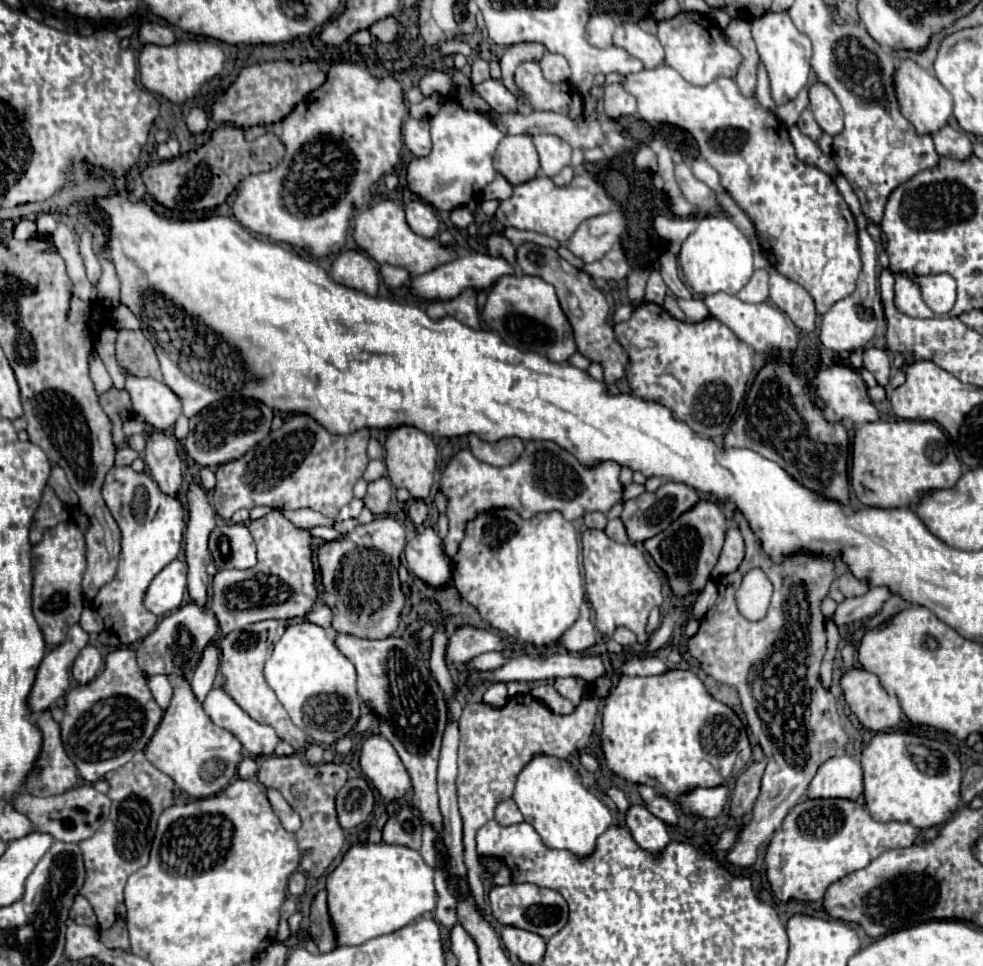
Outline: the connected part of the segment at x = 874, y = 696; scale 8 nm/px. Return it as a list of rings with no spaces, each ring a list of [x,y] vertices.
[[[851,668],[847,672],[841,672],[839,686],[851,712],[865,728],[879,732],[899,724],[899,702],[895,696],[887,694],[875,674],[863,668]]]

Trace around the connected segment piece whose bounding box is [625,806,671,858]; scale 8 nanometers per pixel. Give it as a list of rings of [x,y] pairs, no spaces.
[[[631,806],[625,818],[635,842],[645,852],[651,852],[657,858],[669,846],[671,838],[667,834],[665,824],[659,822],[659,818],[655,818],[647,808]]]

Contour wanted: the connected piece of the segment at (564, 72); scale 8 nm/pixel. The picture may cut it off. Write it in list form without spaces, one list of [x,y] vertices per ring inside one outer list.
[[[545,52],[545,56],[541,58],[539,62],[541,66],[541,72],[545,76],[545,80],[553,82],[553,84],[559,84],[559,82],[567,82],[571,72],[569,72],[569,62],[559,56],[559,54],[551,54],[551,52]]]

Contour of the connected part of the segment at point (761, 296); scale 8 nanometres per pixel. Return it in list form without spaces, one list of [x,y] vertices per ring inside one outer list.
[[[755,272],[749,284],[743,288],[743,292],[737,294],[743,302],[765,302],[769,298],[769,286],[767,286],[767,272]]]

